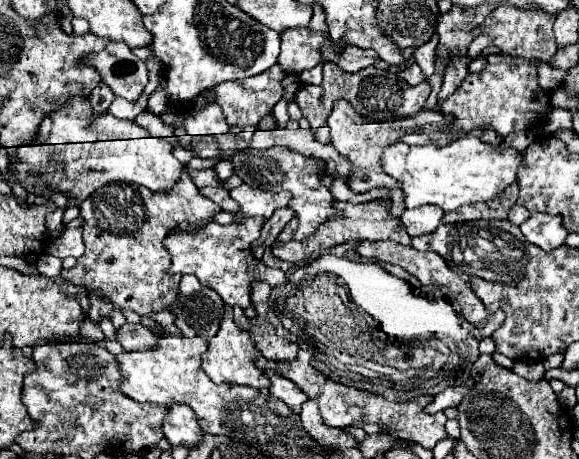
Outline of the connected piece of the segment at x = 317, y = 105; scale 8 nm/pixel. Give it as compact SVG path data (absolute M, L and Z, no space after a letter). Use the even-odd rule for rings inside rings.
M326 62L324 64L324 80L320 86L314 84L302 84L296 92L296 104L302 110L302 116L310 122L310 128L316 130L320 126L326 126L326 118L330 116L330 110L338 100L346 100L352 104L352 108L368 122L384 122L384 120L398 120L406 116L414 116L424 108L426 98L430 96L430 84L422 82L418 86L408 86L404 80L400 80L394 72L378 70L374 66L364 68L362 72L344 72L338 64Z

